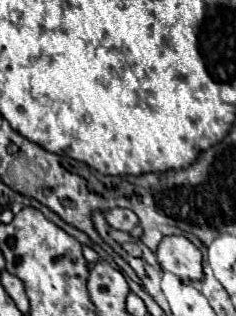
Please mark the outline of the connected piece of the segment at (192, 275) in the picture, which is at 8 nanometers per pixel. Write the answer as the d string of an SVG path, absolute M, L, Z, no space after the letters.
M183 235L163 237L155 255L161 269L177 275L181 281L201 281L205 277L201 251Z

